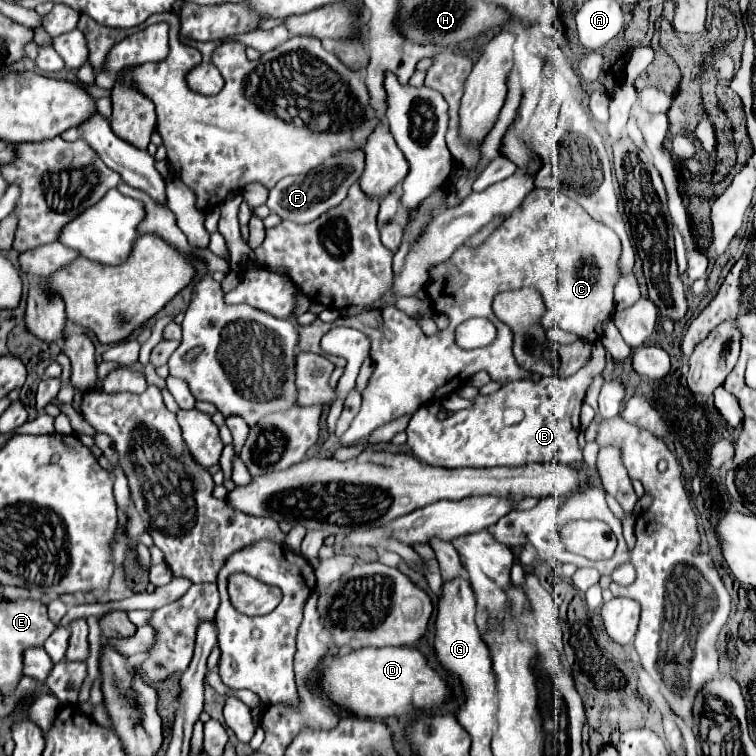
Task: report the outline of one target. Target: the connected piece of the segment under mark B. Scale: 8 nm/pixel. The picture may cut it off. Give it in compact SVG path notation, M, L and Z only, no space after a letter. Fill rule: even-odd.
M601 341L591 345L591 359L571 377L543 377L539 381L511 381L499 391L491 393L489 397L475 397L475 405L471 409L455 411L447 419L439 421L436 417L436 403L432 401L422 405L413 415L407 425L407 445L411 447L413 455L429 465L439 465L447 469L455 467L521 467L527 463L549 463L561 461L571 467L583 465L583 449L577 441L579 437L579 411L585 399L589 385L593 383L595 375L601 375L605 369L605 347ZM525 415L523 421L515 425L507 425L507 419L515 419Z

